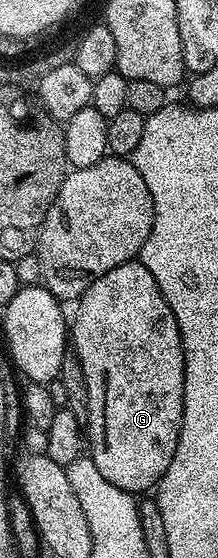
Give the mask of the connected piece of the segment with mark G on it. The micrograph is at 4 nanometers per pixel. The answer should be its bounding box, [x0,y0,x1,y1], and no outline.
[69,260,185,496]

